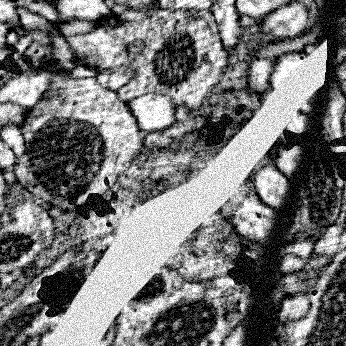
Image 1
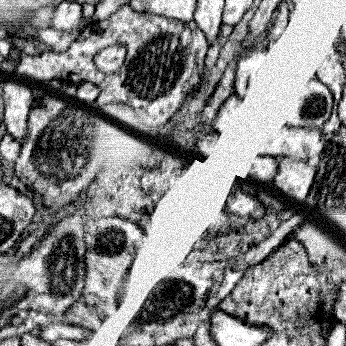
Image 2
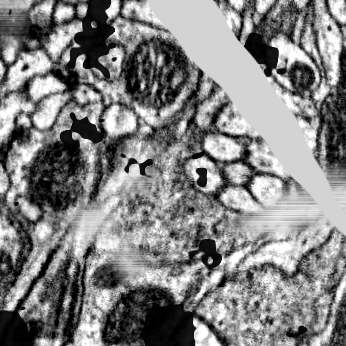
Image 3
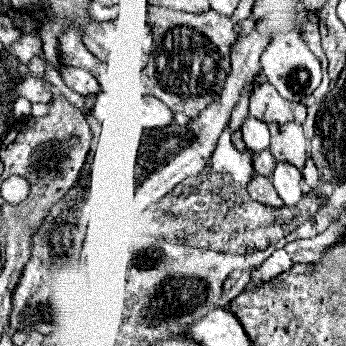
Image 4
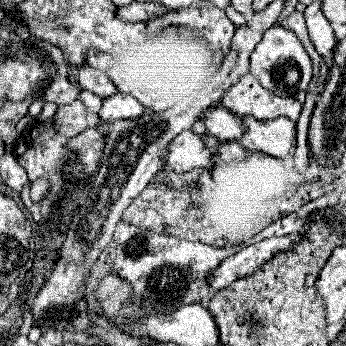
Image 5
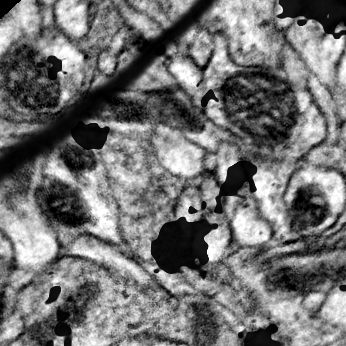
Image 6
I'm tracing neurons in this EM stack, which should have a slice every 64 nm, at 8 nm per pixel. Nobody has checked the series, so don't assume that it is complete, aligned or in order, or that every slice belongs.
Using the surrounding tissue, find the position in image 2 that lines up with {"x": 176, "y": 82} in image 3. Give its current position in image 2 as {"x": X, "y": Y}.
{"x": 176, "y": 74}

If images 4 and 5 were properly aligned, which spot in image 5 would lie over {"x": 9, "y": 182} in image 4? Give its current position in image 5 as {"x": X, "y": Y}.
{"x": 35, "y": 187}

